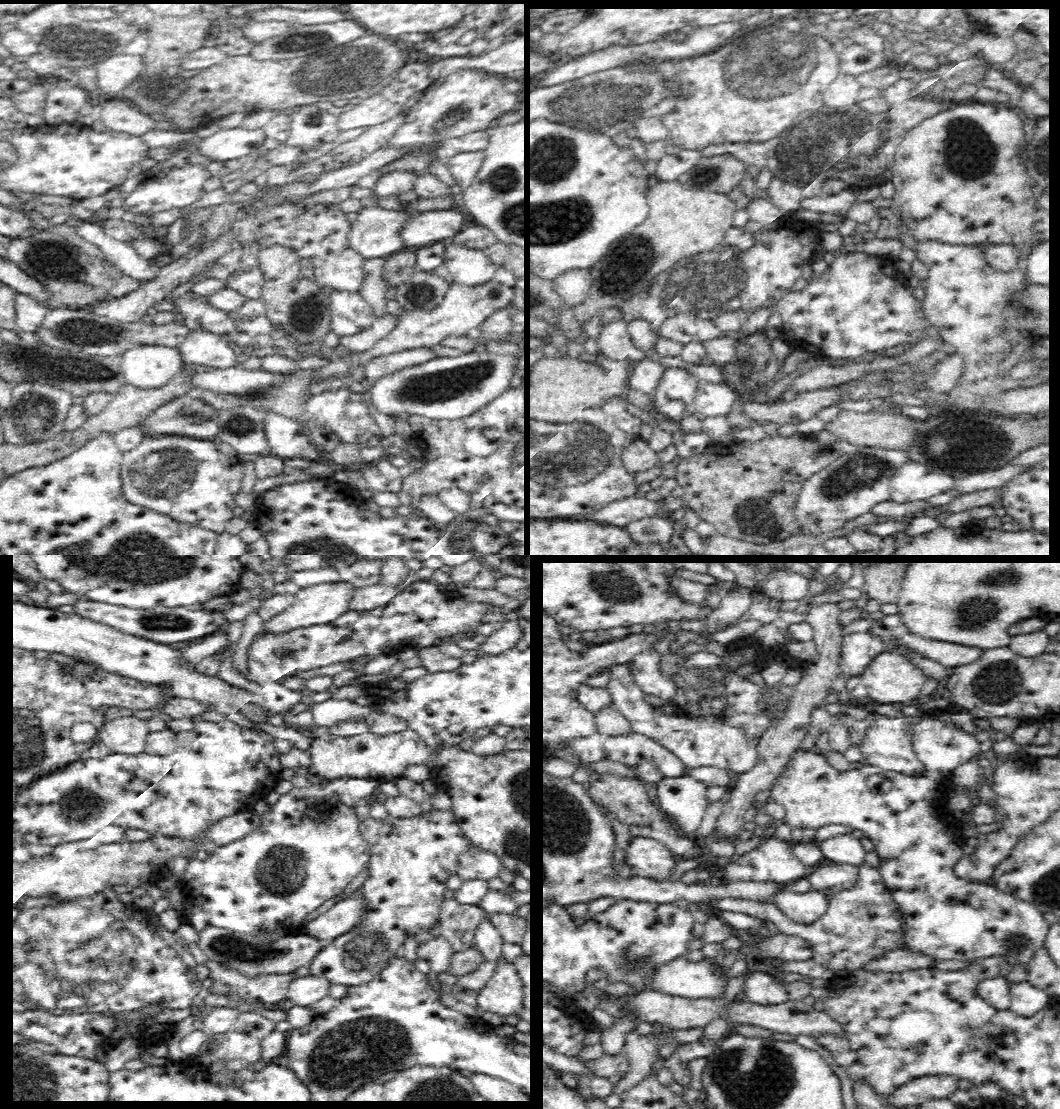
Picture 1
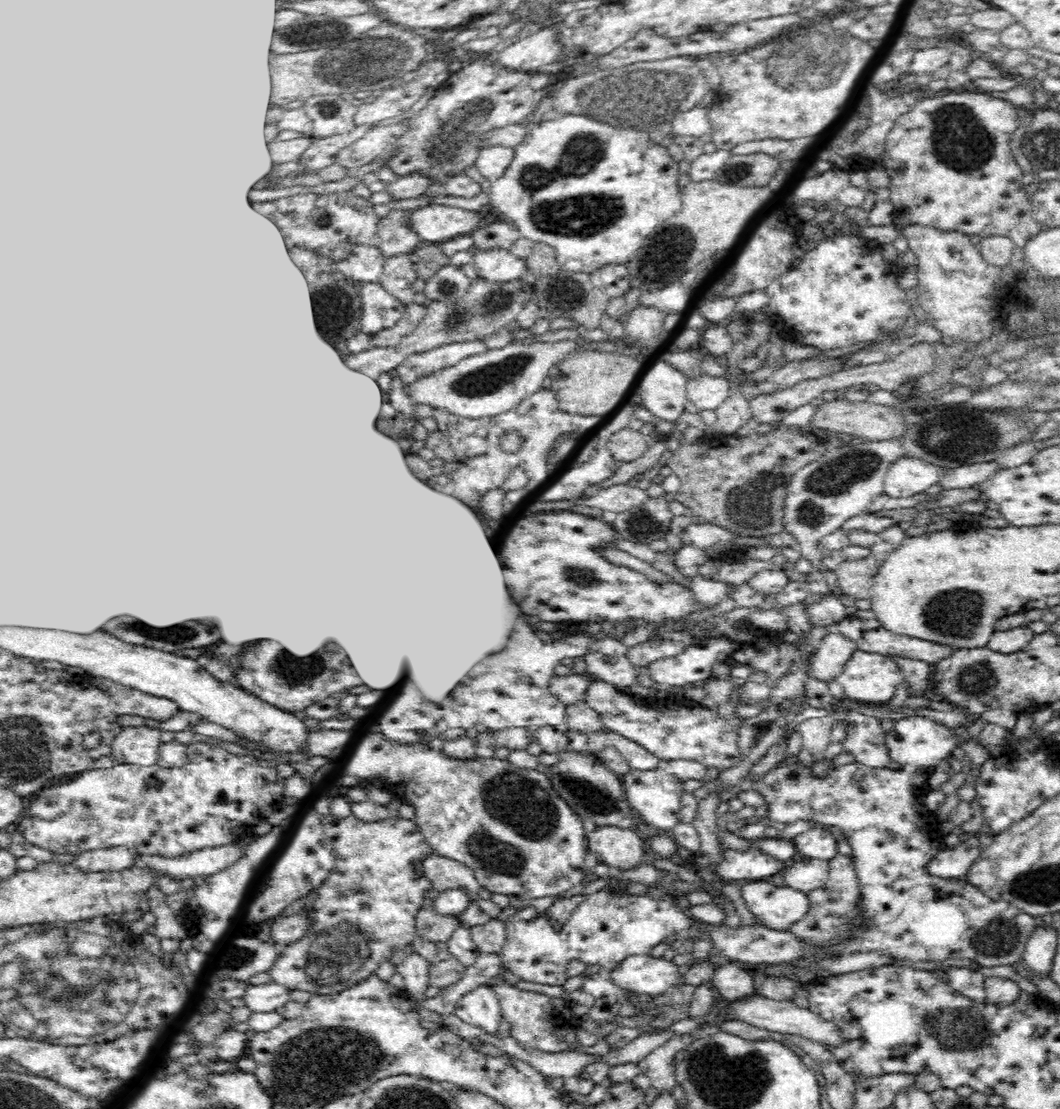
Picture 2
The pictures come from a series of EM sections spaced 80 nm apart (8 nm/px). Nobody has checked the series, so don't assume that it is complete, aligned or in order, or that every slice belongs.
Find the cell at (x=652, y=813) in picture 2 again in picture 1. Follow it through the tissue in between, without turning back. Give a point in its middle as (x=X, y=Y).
(x=685, y=800)

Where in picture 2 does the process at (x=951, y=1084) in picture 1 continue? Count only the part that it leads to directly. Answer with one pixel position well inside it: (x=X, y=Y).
(x=873, y=1094)

